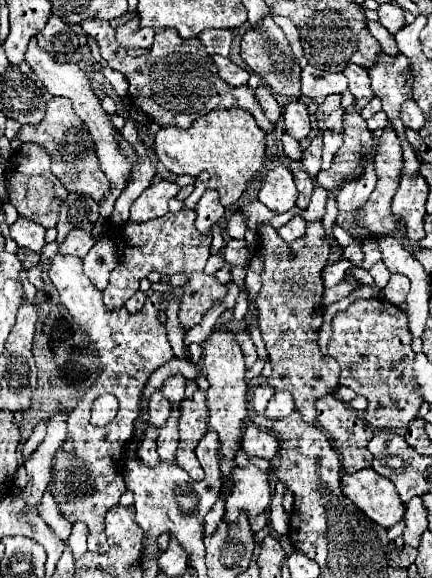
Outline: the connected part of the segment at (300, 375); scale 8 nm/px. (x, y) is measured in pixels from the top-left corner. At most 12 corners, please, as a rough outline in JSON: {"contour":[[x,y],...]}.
{"contour":[[322,222],[284,242],[258,230],[266,382],[314,424],[340,366],[318,348]]}

